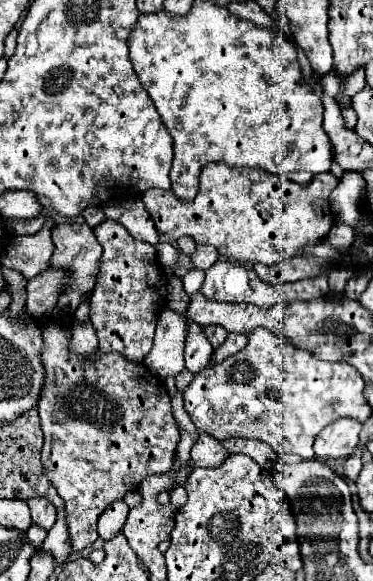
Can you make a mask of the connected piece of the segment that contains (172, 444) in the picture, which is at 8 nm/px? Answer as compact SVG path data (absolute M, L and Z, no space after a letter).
M48 324L42 328L42 334L42 362L46 368L46 384L38 400L38 414L44 432L42 466L46 478L54 484L66 504L68 532L72 548L78 552L98 538L96 520L108 504L122 500L126 492L138 488L144 476L162 474L172 468L180 432L164 384L144 364L134 364L116 352L96 352L96 360L82 360L68 352L70 332L66 328Z

